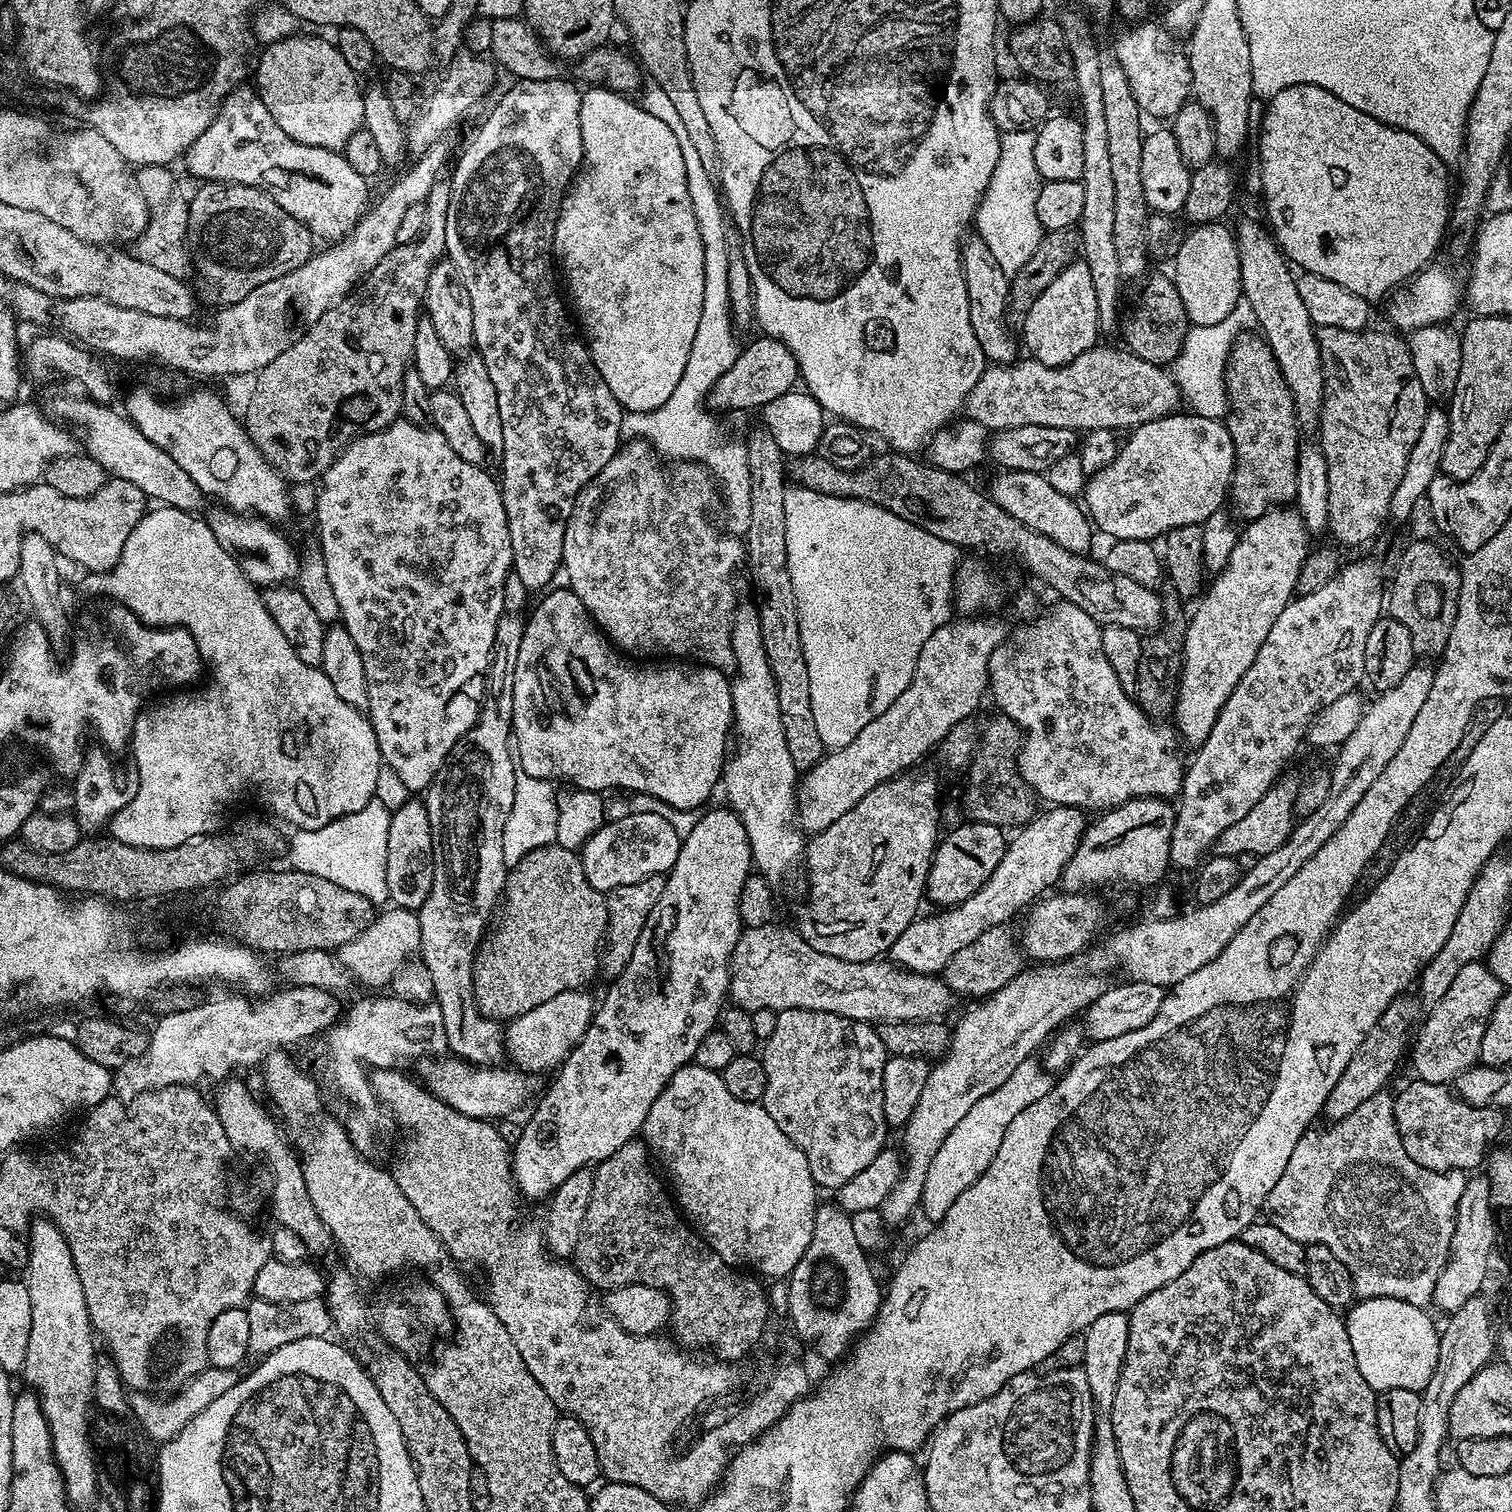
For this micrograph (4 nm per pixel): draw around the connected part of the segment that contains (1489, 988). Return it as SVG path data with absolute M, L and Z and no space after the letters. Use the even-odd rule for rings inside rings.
M1477 962L1462 966L1454 982L1450 982L1450 990L1442 994L1442 998L1427 1013L1428 1017L1419 1025L1410 1044L1410 1060L1412 1068L1419 1079L1431 1084L1448 1084L1461 1076L1467 1068L1479 1061L1482 1034L1492 1016L1494 1006L1504 995L1504 985L1494 978L1487 963Z

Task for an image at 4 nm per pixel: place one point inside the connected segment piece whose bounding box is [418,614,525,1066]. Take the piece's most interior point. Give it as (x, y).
(469, 800)

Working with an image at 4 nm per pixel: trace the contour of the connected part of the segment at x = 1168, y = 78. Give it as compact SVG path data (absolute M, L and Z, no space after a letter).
M1146 24L1142 28L1132 26L1129 32L1120 32L1116 36L1114 53L1116 60L1121 64L1125 76L1129 80L1132 96L1137 100L1141 113L1145 117L1157 116L1160 122L1171 121L1182 110L1182 106L1189 103L1192 96L1192 75L1190 74L1190 62L1187 51L1178 49L1172 45L1173 37L1168 35L1158 24Z

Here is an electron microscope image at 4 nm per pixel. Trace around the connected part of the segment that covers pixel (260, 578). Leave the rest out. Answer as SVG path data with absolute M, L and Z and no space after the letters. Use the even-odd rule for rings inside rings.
M216 506L212 513L206 516L210 530L214 530L214 538L229 552L256 552L246 563L246 575L251 584L261 589L275 588L294 582L300 573L300 557L288 545L288 540L279 532L277 525L270 520L263 520L261 516L241 514L223 506Z

